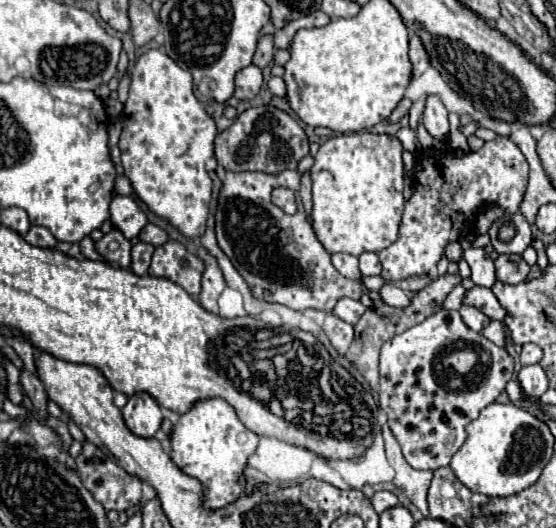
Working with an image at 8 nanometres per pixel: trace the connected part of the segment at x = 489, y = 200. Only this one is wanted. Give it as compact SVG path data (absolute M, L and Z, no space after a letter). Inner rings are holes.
M496 136L480 150L462 156L454 152L444 152L440 156L422 152L414 160L412 174L416 188L410 200L406 200L400 236L392 246L378 254L382 264L380 276L386 282L430 274L444 256L444 248L468 234L470 218L482 208L496 204L506 216L516 214L528 184L528 162L510 138Z

